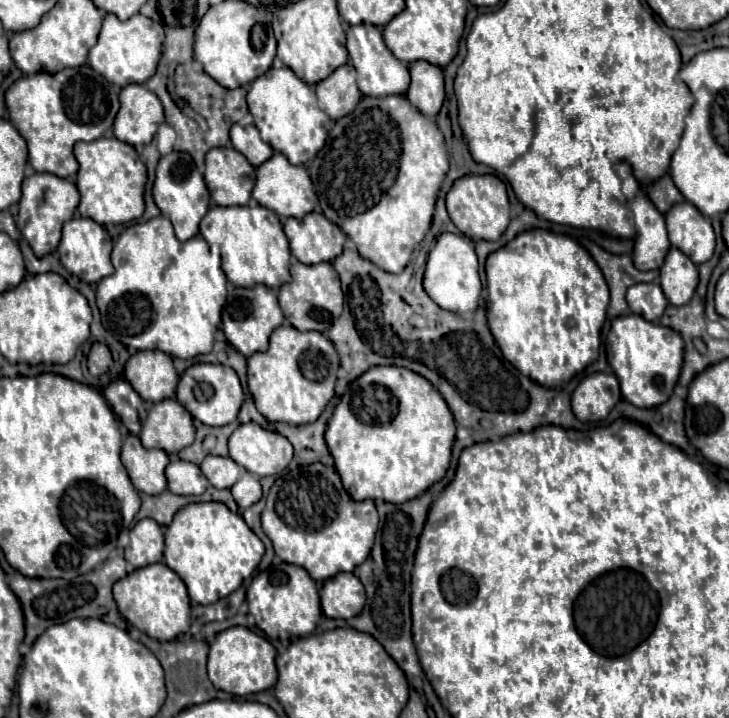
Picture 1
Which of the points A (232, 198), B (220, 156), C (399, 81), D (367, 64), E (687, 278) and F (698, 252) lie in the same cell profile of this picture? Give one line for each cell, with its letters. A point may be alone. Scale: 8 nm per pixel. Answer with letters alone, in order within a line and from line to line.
A B
C D
E
F

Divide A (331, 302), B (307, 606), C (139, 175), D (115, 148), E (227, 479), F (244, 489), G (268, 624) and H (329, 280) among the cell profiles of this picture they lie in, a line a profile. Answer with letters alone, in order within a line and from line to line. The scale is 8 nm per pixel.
A H
B G
C D
E
F

